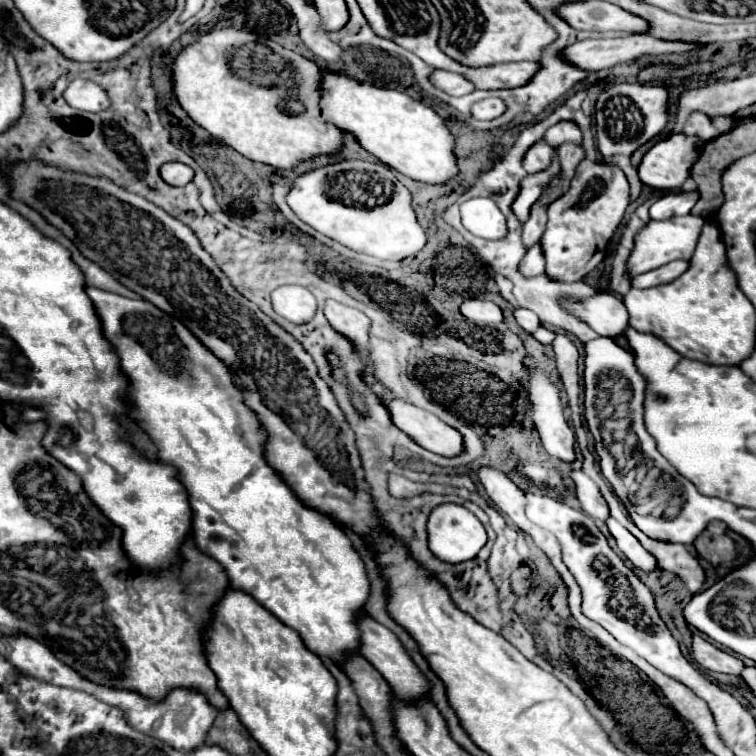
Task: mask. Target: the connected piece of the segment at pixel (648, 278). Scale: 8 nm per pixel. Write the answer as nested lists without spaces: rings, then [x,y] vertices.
[[[675,260],[675,262],[669,262],[661,268],[655,268],[651,272],[637,274],[635,278],[631,278],[631,286],[633,288],[651,288],[651,286],[667,284],[667,282],[673,282],[675,278],[679,278],[685,272],[685,268],[687,268],[685,260]]]

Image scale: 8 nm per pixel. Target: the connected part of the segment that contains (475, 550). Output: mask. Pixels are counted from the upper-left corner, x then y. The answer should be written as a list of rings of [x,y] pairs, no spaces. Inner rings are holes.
[[[441,504],[439,508],[435,508],[435,512],[431,512],[429,516],[427,532],[429,532],[429,550],[439,560],[449,562],[449,564],[461,564],[463,560],[475,558],[487,542],[483,524],[469,510],[455,504]]]

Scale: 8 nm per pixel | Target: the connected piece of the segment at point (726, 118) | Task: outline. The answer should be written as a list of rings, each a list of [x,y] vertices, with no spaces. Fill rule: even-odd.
[[[717,114],[717,116],[709,116],[711,118],[711,124],[723,134],[723,132],[727,132],[727,130],[731,130],[733,128],[733,124],[735,124],[735,116],[729,116],[729,114]]]

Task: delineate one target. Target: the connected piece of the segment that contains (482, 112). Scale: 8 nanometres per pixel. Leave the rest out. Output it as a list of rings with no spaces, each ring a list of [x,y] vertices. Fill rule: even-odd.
[[[487,98],[487,100],[481,100],[473,106],[471,110],[471,116],[477,118],[477,120],[493,120],[493,118],[499,118],[503,112],[505,112],[505,102],[499,100],[499,98]]]

